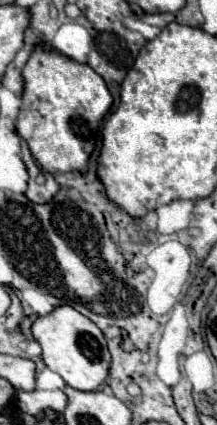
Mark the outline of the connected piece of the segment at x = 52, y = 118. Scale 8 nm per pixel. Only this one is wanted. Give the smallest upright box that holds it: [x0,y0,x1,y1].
[16,47,112,171]

